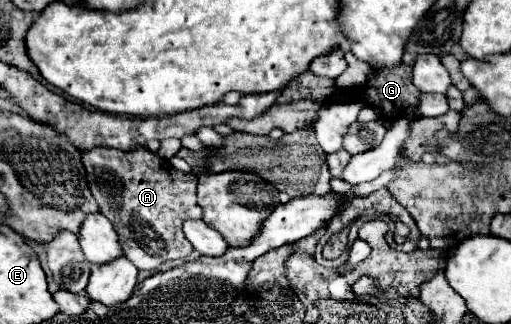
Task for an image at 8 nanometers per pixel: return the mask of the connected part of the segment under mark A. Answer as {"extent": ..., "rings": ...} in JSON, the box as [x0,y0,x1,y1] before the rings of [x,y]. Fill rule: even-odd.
{"extent":[82,148,202,272],"rings":[[[92,148],[82,154],[82,162],[86,168],[88,186],[100,206],[100,212],[116,228],[124,256],[138,270],[154,272],[164,262],[190,258],[194,248],[186,240],[182,232],[182,224],[184,220],[202,218],[202,208],[196,202],[196,176],[194,174],[184,174],[180,170],[174,170],[174,166],[168,160],[150,154],[146,148],[140,148],[140,152],[114,152],[112,148]]]}

